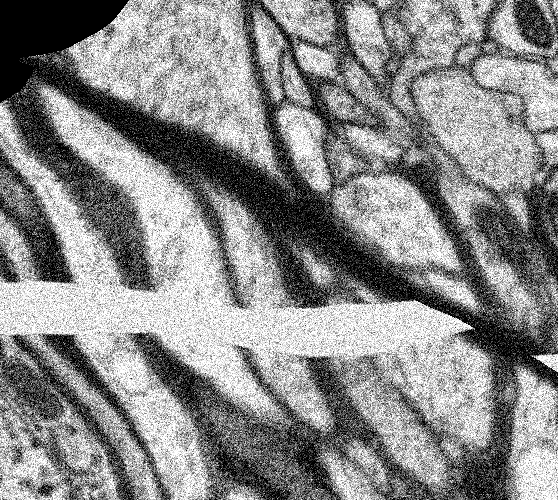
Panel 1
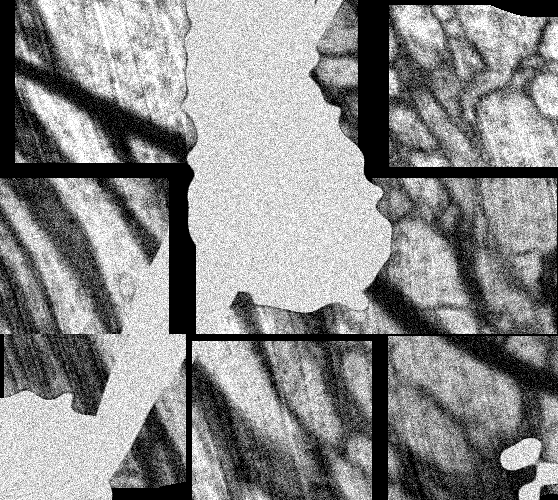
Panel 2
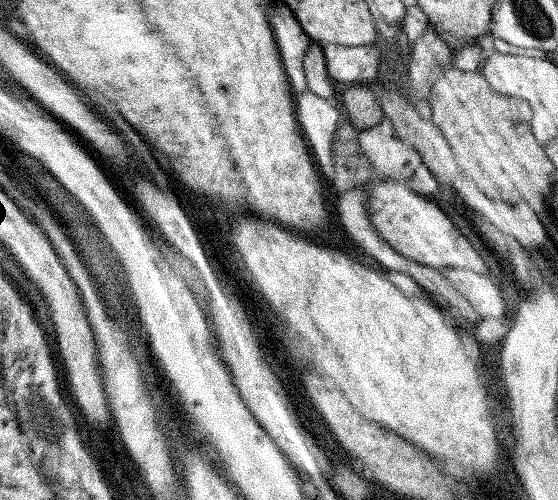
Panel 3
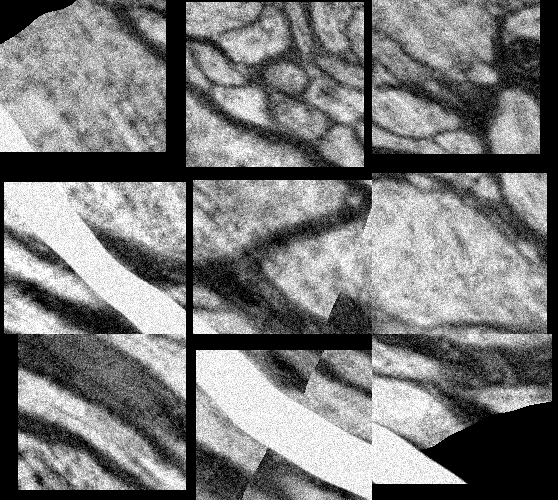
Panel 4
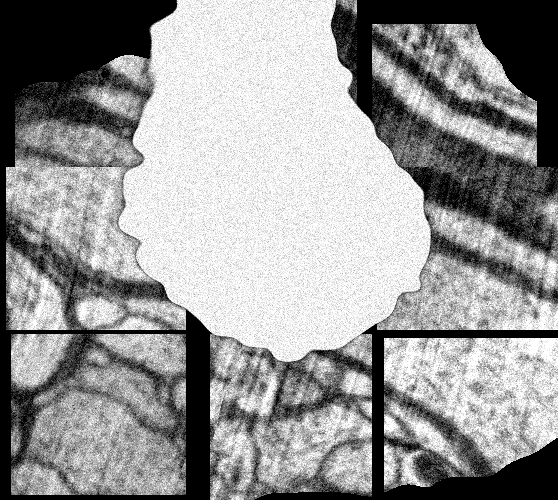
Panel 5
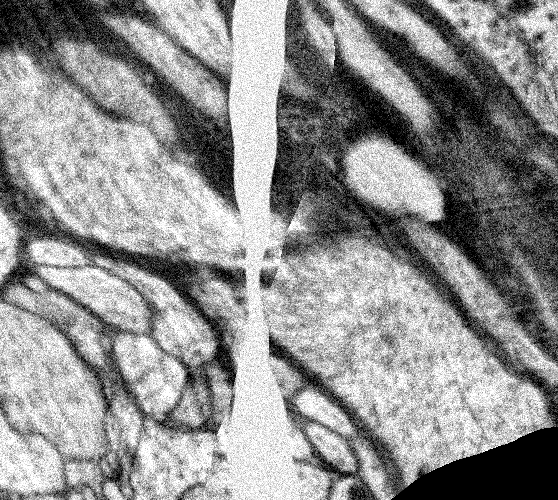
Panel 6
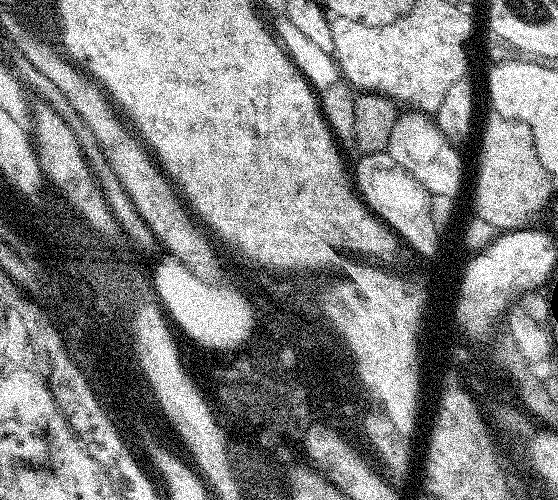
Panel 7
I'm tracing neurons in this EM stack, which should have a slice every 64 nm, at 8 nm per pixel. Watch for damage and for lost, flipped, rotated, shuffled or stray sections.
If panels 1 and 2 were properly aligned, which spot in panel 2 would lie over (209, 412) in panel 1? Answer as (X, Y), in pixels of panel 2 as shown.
(234, 426)

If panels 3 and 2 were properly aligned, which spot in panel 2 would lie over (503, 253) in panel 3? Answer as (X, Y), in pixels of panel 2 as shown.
(496, 293)

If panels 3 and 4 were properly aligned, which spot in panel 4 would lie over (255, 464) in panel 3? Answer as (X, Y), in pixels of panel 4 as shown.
(380, 399)

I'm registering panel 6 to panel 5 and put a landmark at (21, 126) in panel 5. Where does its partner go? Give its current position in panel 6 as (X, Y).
(63, 45)

